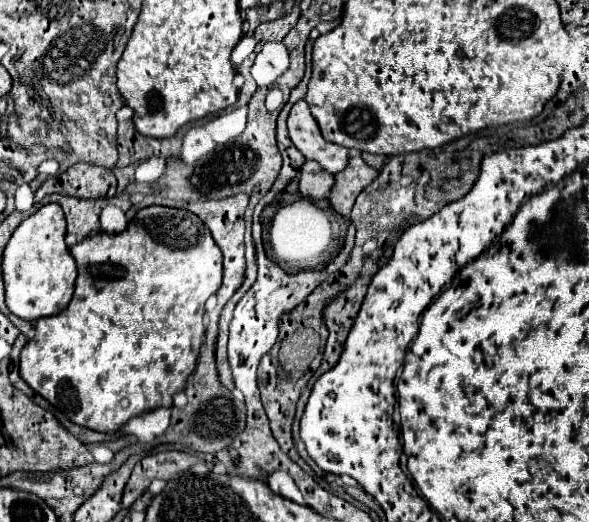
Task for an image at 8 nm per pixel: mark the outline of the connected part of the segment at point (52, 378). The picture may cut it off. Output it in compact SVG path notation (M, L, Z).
M147 206L141 208L135 218L129 222L125 232L121 234L93 234L77 242L75 246L69 248L69 252L75 256L77 264L77 280L75 280L75 292L69 302L69 306L49 318L41 318L35 322L35 336L25 344L21 350L21 364L19 364L19 374L21 378L45 400L49 400L57 410L61 410L71 422L97 430L97 432L115 432L119 426L123 426L129 418L143 414L153 408L161 406L173 406L173 394L181 392L185 388L187 376L195 368L195 360L199 356L201 348L201 336L203 336L203 314L205 314L205 302L211 294L217 292L221 286L221 266L223 266L223 256L215 240L211 238L209 228L189 210L177 210L177 208L165 208L165 206Z

